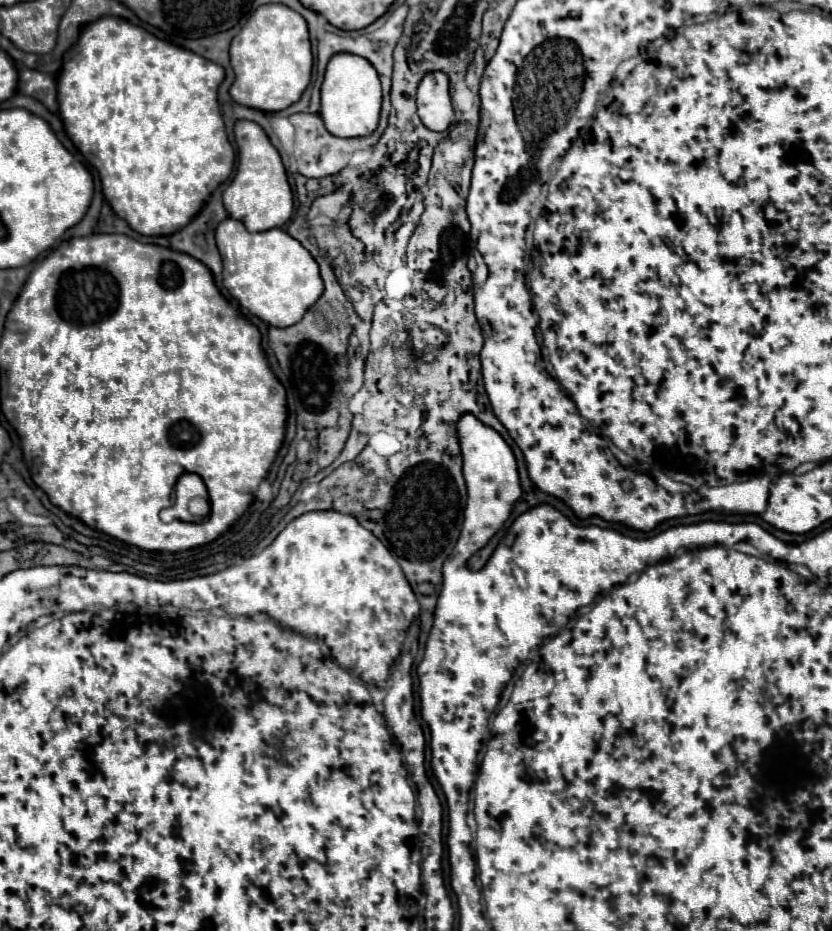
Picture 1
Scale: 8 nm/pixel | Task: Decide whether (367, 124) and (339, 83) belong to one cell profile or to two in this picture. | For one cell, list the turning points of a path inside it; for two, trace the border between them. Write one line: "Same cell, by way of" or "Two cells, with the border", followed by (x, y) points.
Same cell, by way of (363, 100)

